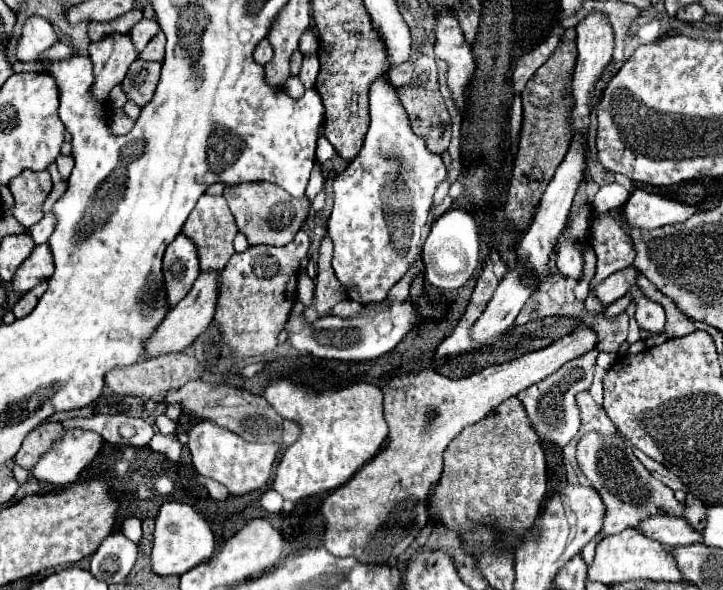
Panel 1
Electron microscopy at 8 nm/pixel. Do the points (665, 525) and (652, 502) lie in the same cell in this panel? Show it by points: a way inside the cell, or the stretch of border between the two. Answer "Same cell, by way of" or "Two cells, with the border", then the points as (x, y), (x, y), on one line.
Two cells, with the border (637, 529), (642, 522), (646, 521), (646, 518), (656, 514), (669, 514), (678, 518), (684, 517)

